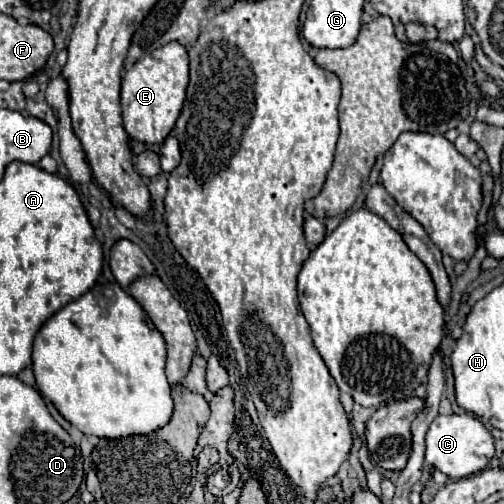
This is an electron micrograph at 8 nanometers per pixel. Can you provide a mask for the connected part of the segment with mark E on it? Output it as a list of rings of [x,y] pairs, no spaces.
[[[166,44],[152,50],[146,58],[136,60],[136,64],[124,72],[122,90],[120,90],[120,106],[124,130],[136,142],[144,142],[148,146],[162,144],[166,136],[172,132],[176,118],[180,116],[188,86],[188,54],[180,44]]]

